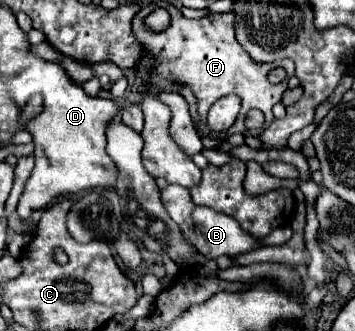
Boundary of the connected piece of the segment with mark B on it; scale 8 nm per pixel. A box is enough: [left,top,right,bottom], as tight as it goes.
[160,184,260,258]

